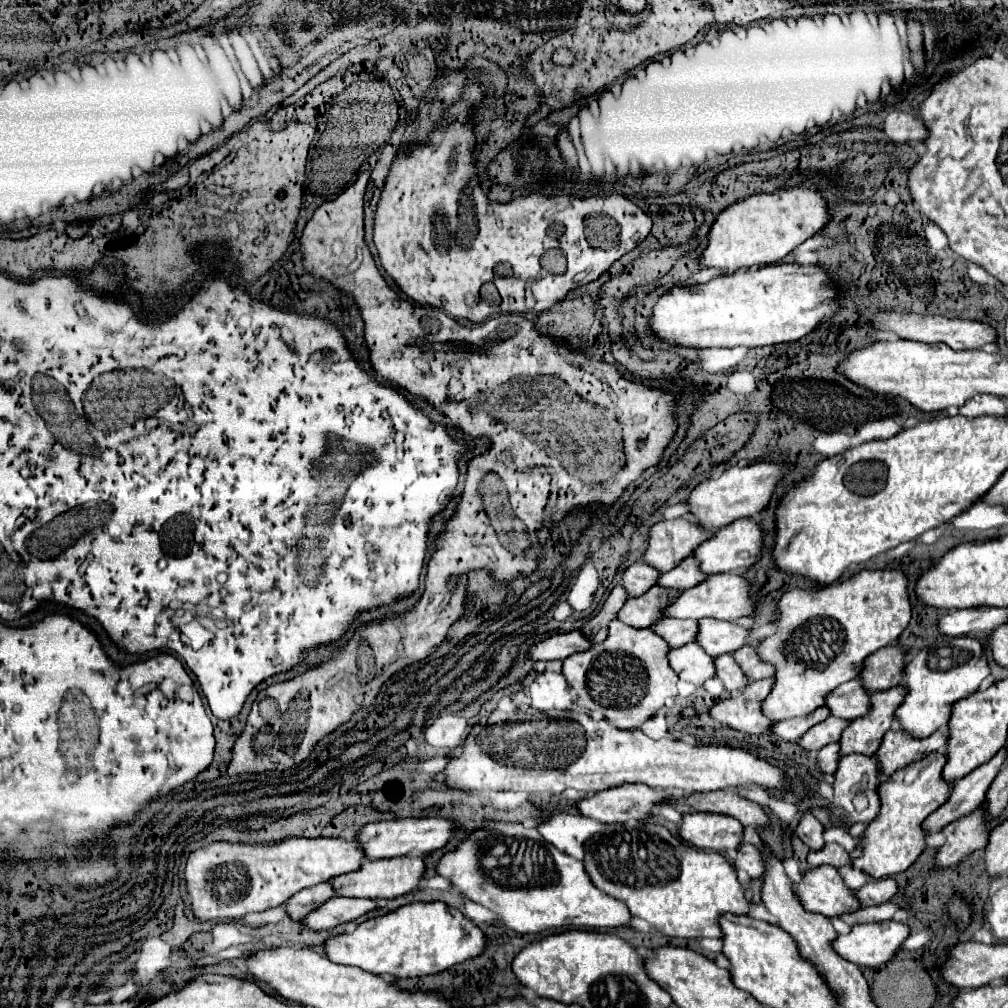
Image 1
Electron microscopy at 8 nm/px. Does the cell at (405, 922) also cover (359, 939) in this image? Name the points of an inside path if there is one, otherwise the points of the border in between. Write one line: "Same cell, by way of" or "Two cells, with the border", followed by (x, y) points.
Same cell, by way of (384, 930)

